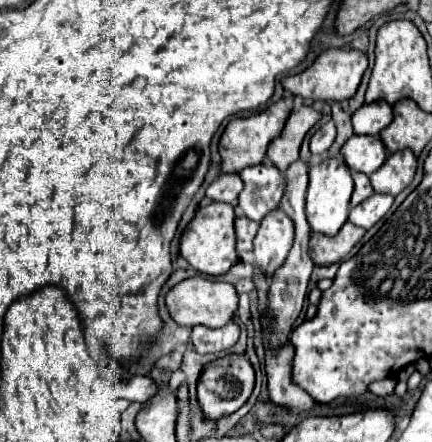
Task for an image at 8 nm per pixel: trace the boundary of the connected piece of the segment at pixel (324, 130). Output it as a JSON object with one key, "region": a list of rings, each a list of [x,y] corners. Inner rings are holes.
{"region":[[[333,121],[325,123],[325,125],[323,125],[321,129],[317,129],[315,135],[311,137],[311,153],[325,153],[325,151],[333,145],[335,135],[337,135],[335,123],[333,123]]]}

